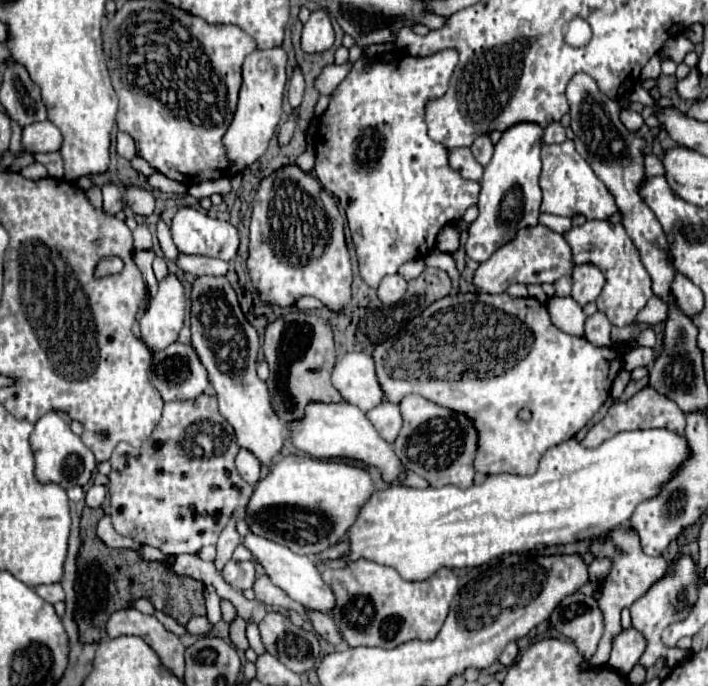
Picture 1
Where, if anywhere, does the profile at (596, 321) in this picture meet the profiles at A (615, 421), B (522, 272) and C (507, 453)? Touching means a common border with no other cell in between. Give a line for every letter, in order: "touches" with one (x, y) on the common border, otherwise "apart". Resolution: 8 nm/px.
A: apart
B: apart
C: touches (596, 345)

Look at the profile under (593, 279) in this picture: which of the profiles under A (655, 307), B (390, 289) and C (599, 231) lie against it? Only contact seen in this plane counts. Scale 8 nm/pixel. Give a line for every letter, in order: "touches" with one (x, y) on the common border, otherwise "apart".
A: apart
B: apart
C: touches (601, 273)

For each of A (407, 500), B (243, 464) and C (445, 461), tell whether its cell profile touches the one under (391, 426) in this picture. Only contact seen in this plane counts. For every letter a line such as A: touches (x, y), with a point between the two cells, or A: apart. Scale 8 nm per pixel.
A: apart
B: apart
C: touches (401, 424)

